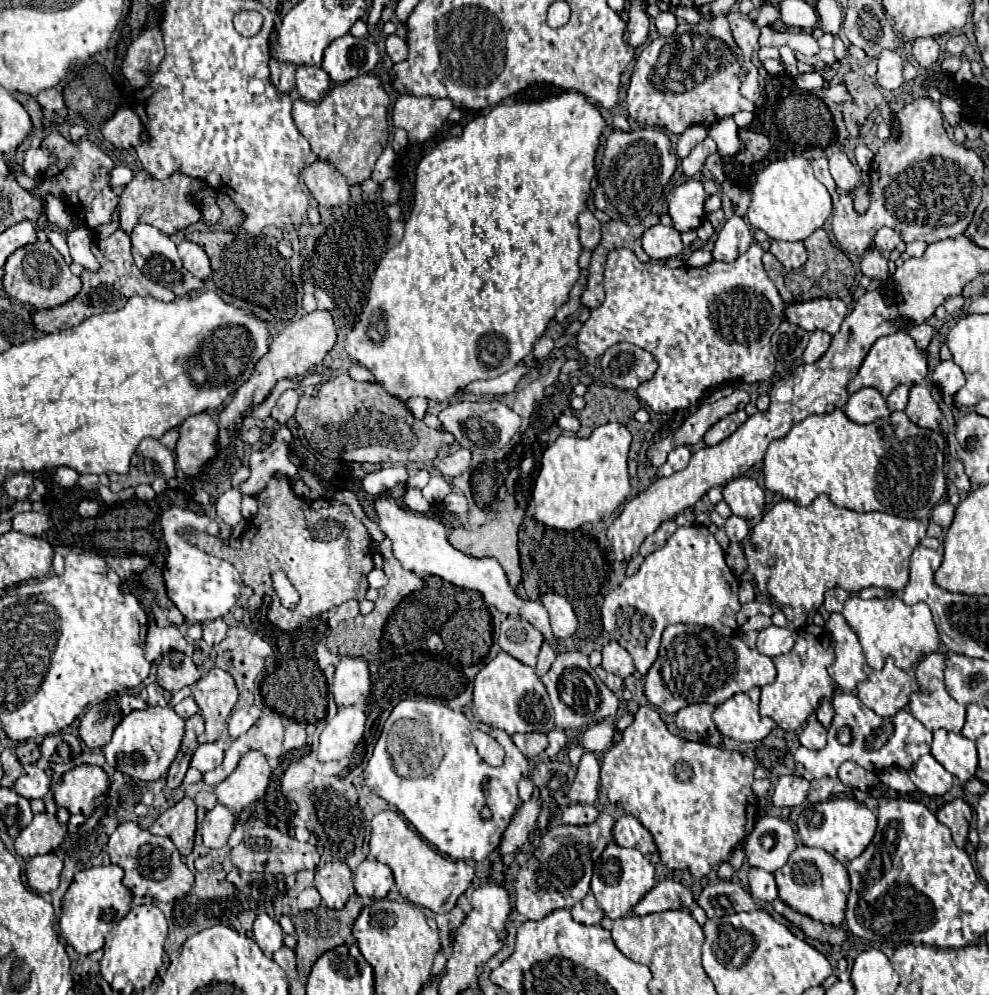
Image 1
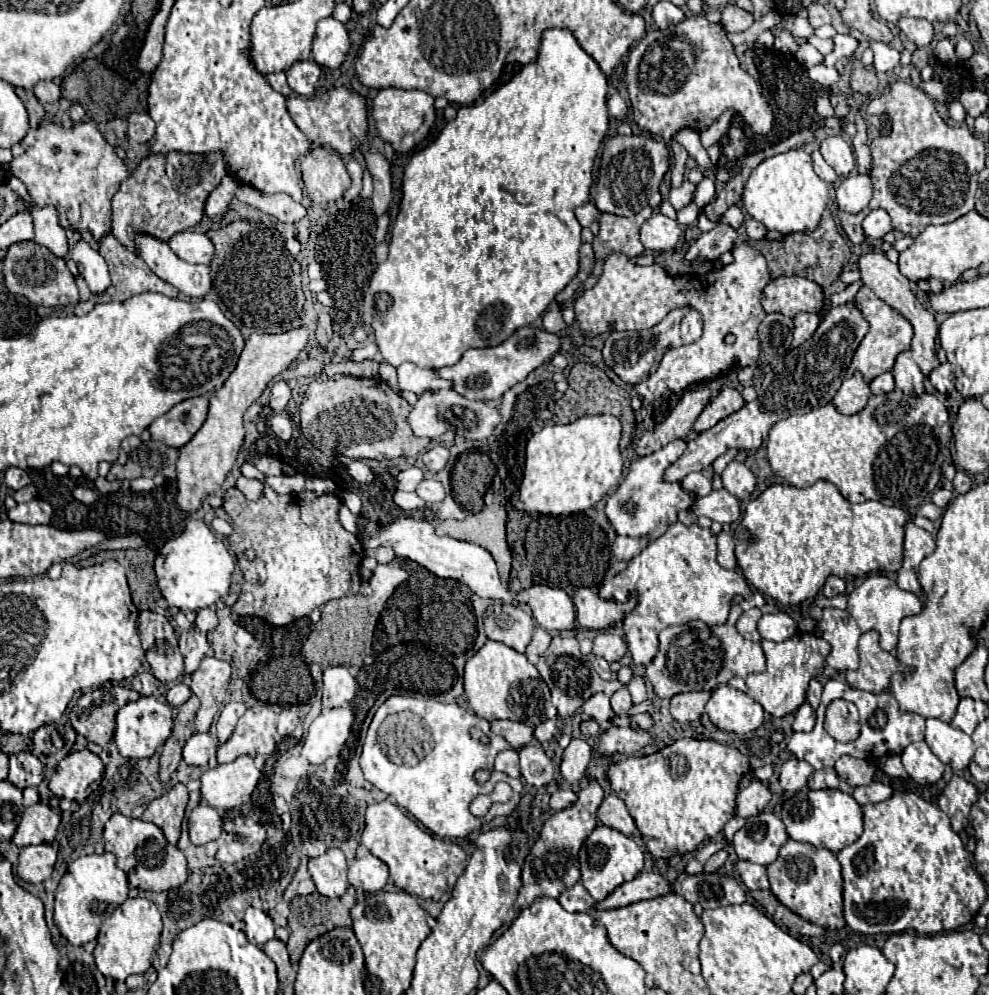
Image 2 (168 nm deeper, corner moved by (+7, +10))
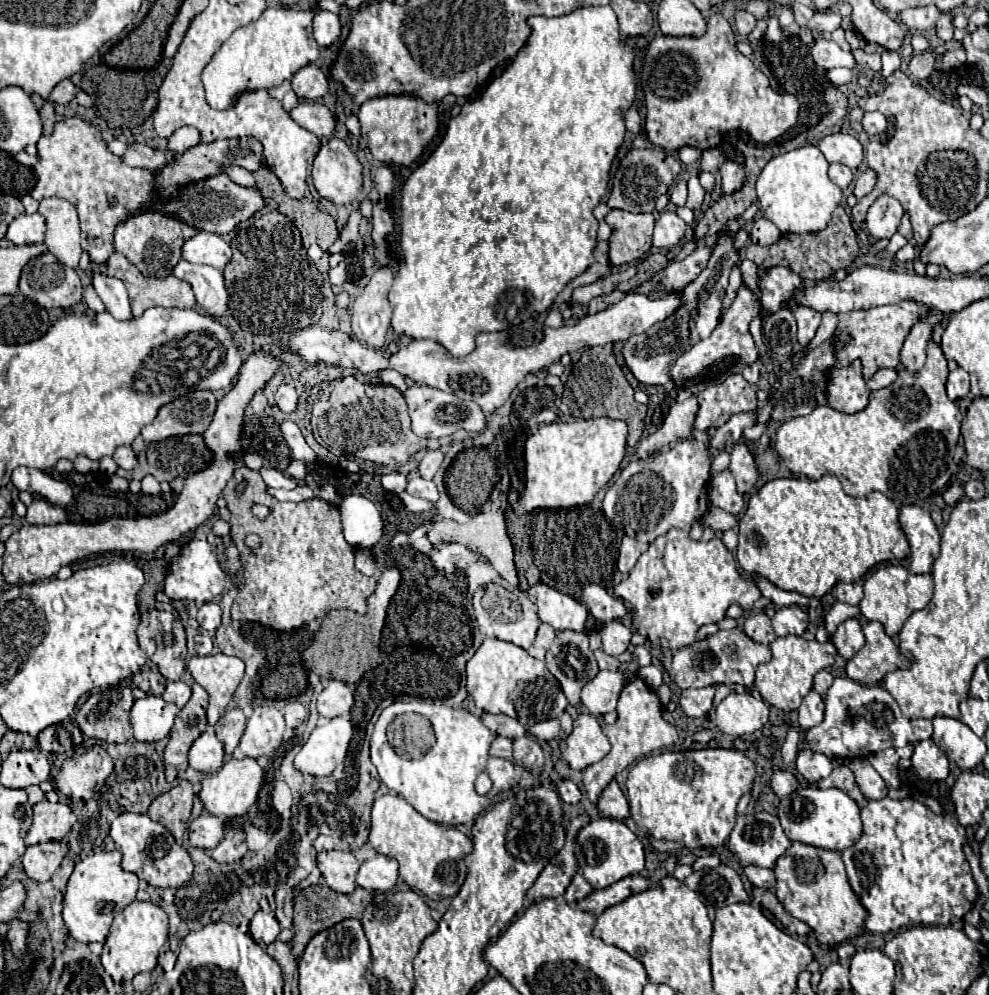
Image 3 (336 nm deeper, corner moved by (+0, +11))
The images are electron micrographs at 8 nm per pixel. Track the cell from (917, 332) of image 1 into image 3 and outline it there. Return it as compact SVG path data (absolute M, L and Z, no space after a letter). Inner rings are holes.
M931 339L929 341L929 347L927 347L927 363L925 367L921 369L921 373L915 373L915 375L909 375L907 373L907 383L899 383L899 377L897 381L891 385L891 389L879 389L879 391L873 391L869 395L869 405L859 411L859 413L853 413L853 415L847 415L847 413L841 413L841 411L835 411L833 407L829 405L823 405L823 407L817 407L813 413L809 413L807 417L795 417L795 419L789 419L785 421L779 429L777 429L777 439L775 439L775 449L779 453L779 457L783 459L783 463L787 465L787 469L795 475L805 475L809 479L821 479L823 475L835 475L841 483L843 483L843 489L847 495L853 495L853 497L865 497L869 495L871 491L879 491L883 495L887 495L897 507L903 507L903 505L925 505L925 501L933 495L933 493L939 493L941 489L945 489L949 485L949 479L951 479L951 473L955 471L955 463L953 463L953 453L955 453L955 447L957 447L957 439L959 439L959 427L961 427L961 411L955 407L953 401L949 401L947 393L945 393L945 381L947 381L947 359L941 351L941 347Z

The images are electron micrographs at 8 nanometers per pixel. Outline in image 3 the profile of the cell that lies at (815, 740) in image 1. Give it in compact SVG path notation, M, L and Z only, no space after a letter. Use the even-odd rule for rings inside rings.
M811 691L799 707L799 725L803 731L819 725L823 721L823 699L815 691Z

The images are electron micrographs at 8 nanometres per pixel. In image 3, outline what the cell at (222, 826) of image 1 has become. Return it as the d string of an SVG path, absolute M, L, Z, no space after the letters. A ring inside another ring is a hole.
M203 811L193 823L189 825L189 843L193 847L203 849L215 849L223 839L225 827L223 821L217 815L211 815L209 811Z

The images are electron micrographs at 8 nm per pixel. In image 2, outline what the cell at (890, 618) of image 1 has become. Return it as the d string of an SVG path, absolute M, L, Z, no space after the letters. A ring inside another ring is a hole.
M870 574L860 586L848 594L848 612L858 622L860 630L876 630L880 634L880 646L884 650L894 650L898 644L898 626L904 616L914 616L922 610L922 602L914 592L900 590L896 580L886 574Z

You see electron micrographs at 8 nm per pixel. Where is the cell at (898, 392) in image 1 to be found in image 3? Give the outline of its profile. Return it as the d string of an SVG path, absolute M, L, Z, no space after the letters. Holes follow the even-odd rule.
M881 369L881 371L877 371L871 379L867 379L867 387L869 387L871 391L885 389L885 387L889 387L895 379L897 379L897 369Z

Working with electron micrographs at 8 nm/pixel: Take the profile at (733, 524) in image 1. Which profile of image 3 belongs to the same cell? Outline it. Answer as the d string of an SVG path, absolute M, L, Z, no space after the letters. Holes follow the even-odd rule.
M723 471L709 481L709 501L729 515L741 515L745 509L745 501L737 493L735 479L729 471Z

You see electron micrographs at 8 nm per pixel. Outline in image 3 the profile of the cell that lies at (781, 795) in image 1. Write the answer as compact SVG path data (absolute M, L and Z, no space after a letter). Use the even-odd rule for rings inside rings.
M805 749L805 751L799 753L795 767L797 767L797 771L803 775L803 779L807 783L817 783L819 779L827 777L831 773L831 769L833 769L831 761L825 755L813 753L809 749Z

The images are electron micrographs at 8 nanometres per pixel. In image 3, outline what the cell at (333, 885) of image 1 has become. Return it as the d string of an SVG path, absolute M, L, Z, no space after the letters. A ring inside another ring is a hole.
M321 851L317 855L317 867L333 891L353 893L359 863L351 851Z

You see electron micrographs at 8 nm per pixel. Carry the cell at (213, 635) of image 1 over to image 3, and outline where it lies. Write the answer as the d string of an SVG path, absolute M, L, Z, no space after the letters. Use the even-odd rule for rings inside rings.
M213 601L205 603L197 613L197 621L205 631L215 633L217 627L221 625L221 609L219 609L219 605L213 603Z

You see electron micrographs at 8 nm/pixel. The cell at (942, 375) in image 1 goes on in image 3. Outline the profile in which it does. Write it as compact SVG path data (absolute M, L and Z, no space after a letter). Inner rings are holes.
M957 367L955 371L949 373L949 379L947 379L947 395L949 395L951 401L955 401L955 399L965 397L967 393L969 393L969 375L961 367Z

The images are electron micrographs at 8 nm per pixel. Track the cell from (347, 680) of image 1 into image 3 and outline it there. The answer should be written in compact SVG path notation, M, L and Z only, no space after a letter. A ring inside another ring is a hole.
M331 679L317 697L317 711L321 717L339 717L353 707L353 685Z

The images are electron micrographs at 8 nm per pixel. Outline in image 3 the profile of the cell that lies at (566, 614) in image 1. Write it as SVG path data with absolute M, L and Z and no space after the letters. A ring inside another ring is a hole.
M543 583L535 585L537 591L537 615L543 623L549 623L555 631L585 631L587 621L587 607L579 603L577 599L559 593L557 589L551 589Z

